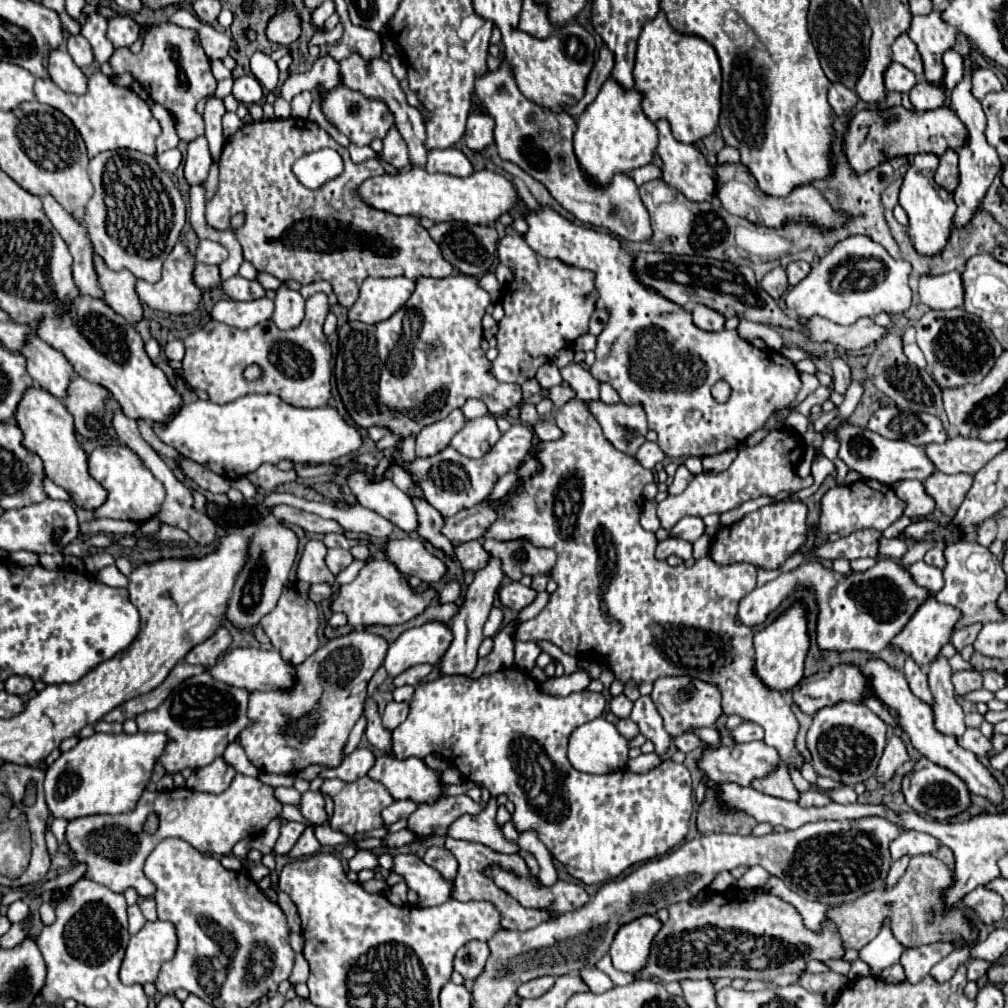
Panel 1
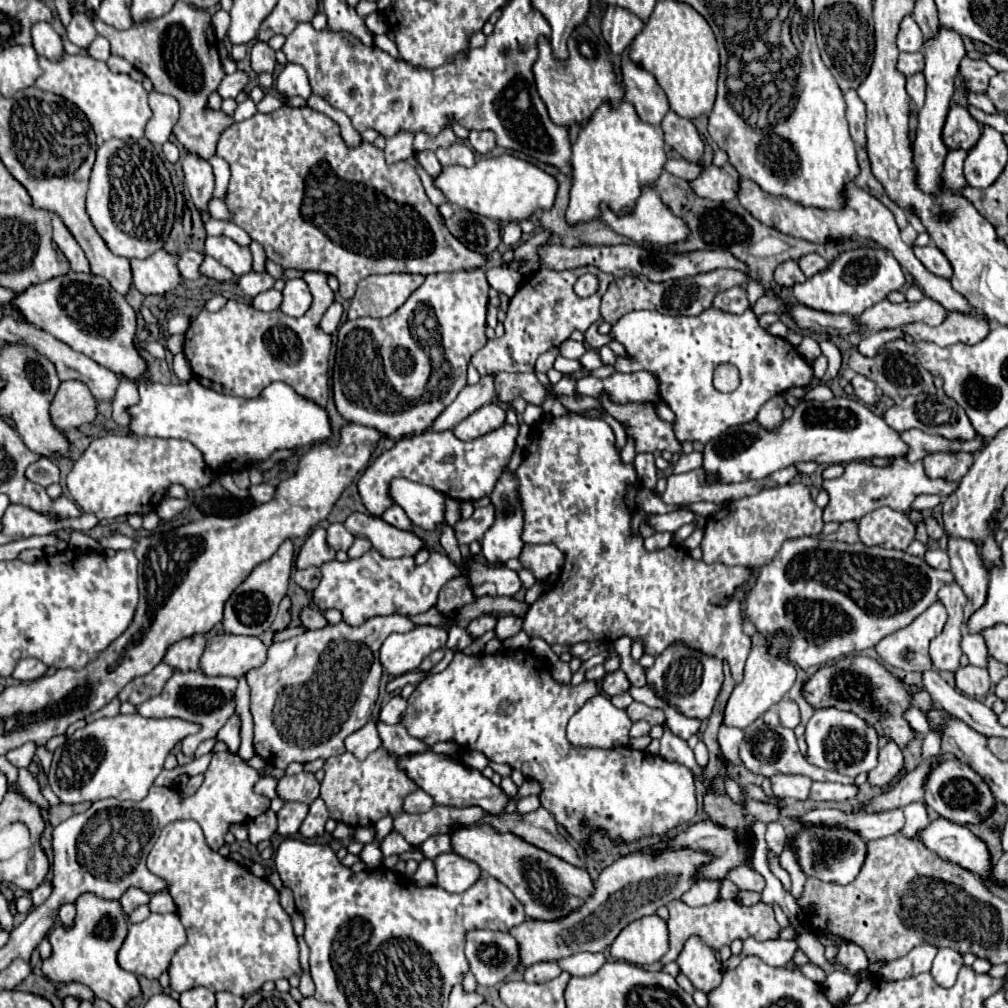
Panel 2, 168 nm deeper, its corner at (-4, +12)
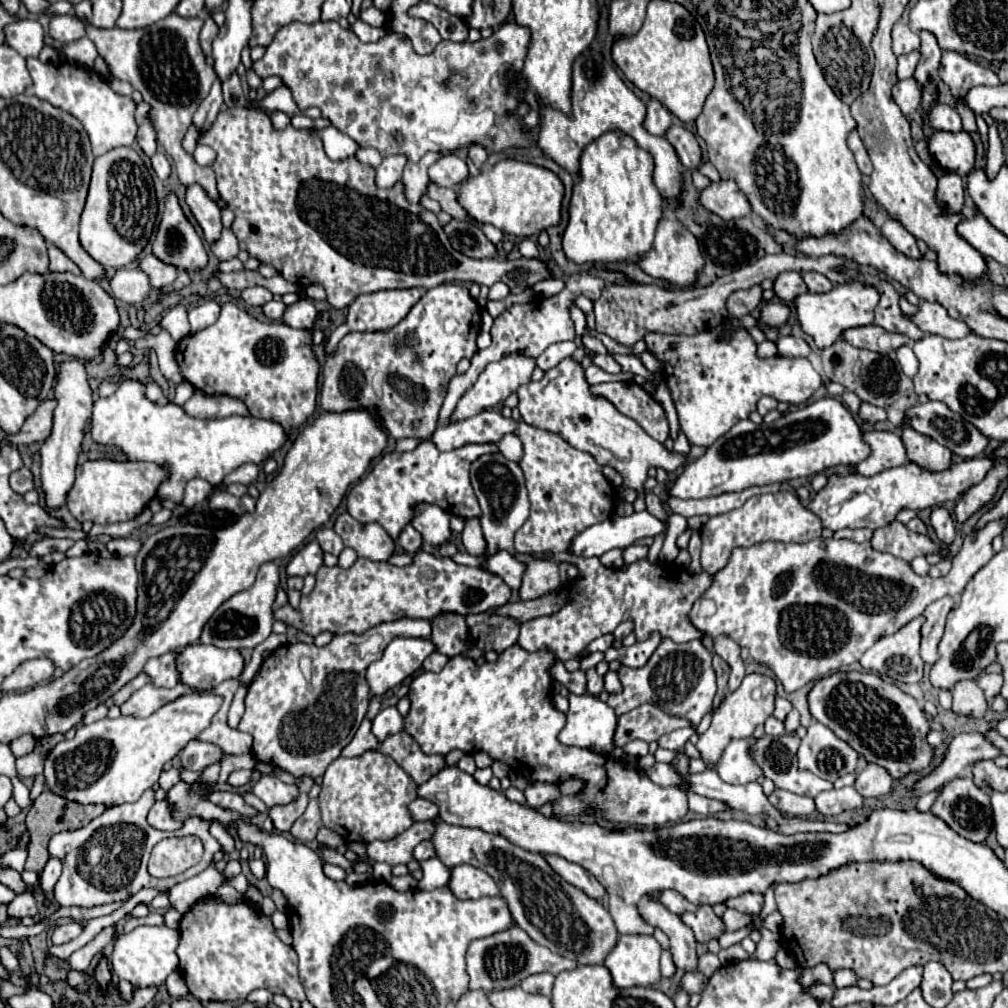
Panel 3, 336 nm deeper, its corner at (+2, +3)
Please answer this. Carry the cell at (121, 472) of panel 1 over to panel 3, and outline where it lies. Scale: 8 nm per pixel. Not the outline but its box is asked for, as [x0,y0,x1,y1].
[68,461,166,523]

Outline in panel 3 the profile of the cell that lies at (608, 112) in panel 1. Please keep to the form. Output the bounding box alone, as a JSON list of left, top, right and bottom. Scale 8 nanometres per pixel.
[562,131,662,263]

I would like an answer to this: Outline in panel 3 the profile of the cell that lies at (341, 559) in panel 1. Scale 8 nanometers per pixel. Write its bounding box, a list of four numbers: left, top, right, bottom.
[316,527,344,557]

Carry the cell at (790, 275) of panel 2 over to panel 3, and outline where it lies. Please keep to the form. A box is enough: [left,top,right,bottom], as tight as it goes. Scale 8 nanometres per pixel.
[774,271,806,303]

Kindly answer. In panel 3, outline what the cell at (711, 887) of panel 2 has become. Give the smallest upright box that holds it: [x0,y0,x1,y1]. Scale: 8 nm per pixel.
[660,891,696,915]

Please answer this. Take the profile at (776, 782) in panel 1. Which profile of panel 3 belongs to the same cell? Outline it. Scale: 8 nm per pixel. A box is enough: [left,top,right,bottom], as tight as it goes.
[768,789,816,817]

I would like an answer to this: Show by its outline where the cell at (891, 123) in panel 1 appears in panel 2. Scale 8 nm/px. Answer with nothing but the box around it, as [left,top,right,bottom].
[942,104,982,150]

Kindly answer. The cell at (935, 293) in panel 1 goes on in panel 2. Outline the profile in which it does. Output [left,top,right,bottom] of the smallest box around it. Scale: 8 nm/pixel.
[914,246,952,280]

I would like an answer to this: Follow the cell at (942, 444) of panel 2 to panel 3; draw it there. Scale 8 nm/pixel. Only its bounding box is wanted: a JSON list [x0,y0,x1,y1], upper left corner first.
[854,431,906,477]

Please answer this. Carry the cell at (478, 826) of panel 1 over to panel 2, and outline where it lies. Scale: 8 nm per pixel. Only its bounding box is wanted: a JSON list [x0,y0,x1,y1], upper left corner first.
[478,808,584,866]

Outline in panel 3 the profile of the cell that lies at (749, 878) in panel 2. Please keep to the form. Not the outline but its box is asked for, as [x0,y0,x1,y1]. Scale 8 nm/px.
[726,893,764,913]

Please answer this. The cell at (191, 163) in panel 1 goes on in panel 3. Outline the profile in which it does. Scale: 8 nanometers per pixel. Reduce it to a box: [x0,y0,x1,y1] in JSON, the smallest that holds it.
[186,185,222,245]

